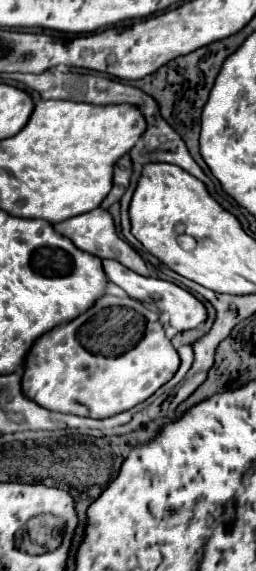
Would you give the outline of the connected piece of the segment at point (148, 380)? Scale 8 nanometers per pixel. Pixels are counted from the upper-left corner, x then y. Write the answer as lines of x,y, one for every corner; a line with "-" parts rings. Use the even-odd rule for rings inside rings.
104,295
92,305
92,309
74,321
48,331
34,343
24,363
22,391
28,395
28,399
40,403
48,411
102,419
132,409
134,405
148,399
156,389
174,377
178,367
180,357
170,339
164,335
160,315
154,309
148,309
136,299

